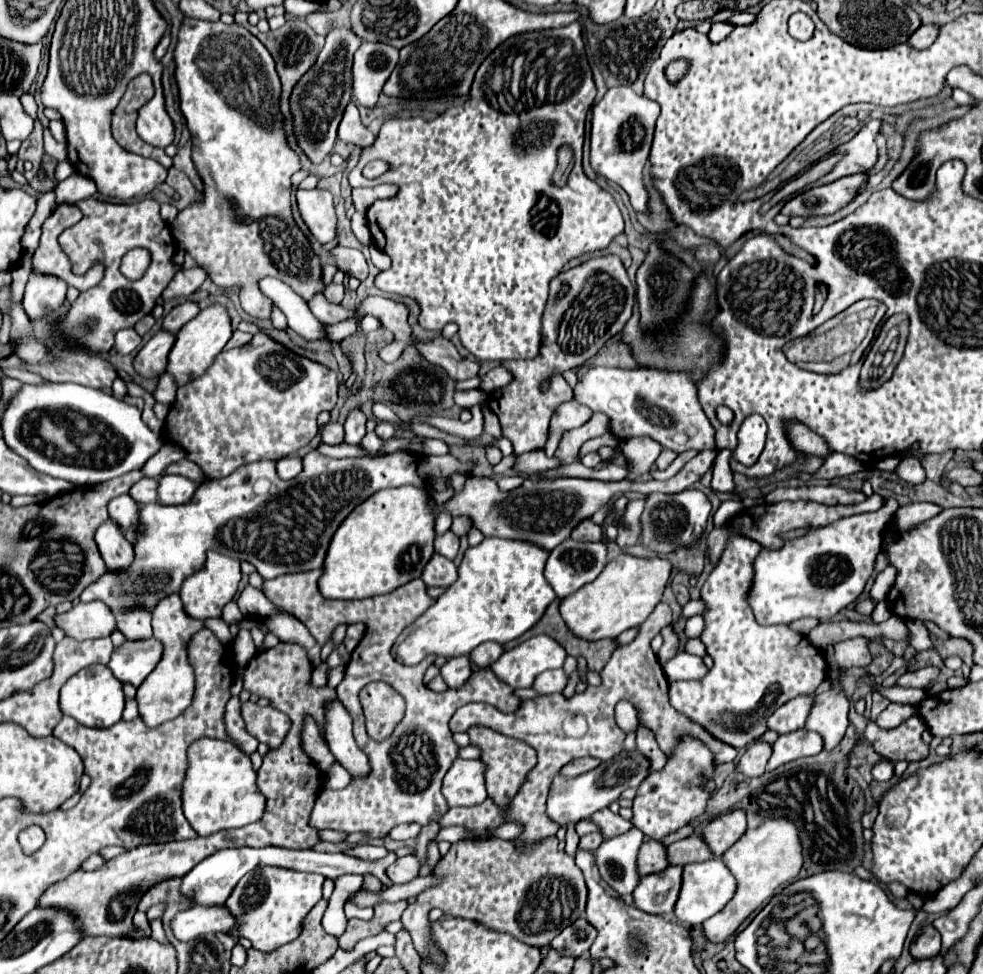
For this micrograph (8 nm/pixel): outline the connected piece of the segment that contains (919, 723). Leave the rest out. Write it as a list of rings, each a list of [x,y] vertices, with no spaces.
[[[912,716],[900,726],[891,730],[882,730],[876,726],[874,720],[866,720],[864,736],[874,746],[874,750],[892,760],[922,760],[928,756],[928,746],[922,742],[922,732],[926,730],[924,720],[920,716]]]

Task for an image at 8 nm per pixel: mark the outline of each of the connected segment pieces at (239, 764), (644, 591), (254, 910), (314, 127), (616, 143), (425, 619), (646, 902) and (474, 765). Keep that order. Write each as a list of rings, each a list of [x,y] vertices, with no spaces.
[[[196,740],[188,748],[188,770],[182,788],[182,810],[198,836],[218,830],[240,828],[256,822],[264,812],[266,798],[256,786],[256,772],[250,758],[228,740]]]
[[[620,554],[600,572],[596,582],[582,586],[576,594],[570,594],[560,602],[560,616],[566,626],[584,640],[602,640],[616,638],[628,628],[640,626],[660,602],[664,586],[670,578],[672,566],[664,558],[634,558],[628,554]]]
[[[258,866],[252,874],[240,878],[228,900],[226,908],[242,920],[242,926],[232,936],[238,940],[246,936],[252,940],[252,946],[262,952],[272,952],[282,944],[292,942],[300,934],[300,926],[308,910],[322,900],[322,882],[324,876],[314,872],[296,872],[276,866]]]
[[[334,28],[326,36],[326,46],[322,48],[316,64],[296,82],[290,94],[292,126],[296,142],[302,152],[310,158],[312,164],[322,164],[326,156],[332,154],[336,142],[336,130],[342,120],[342,112],[352,98],[352,56],[358,50],[362,40],[348,28]]]
[[[628,86],[610,88],[604,98],[592,108],[592,136],[590,136],[590,164],[596,174],[616,182],[626,190],[636,212],[646,210],[648,194],[642,186],[642,168],[650,154],[654,124],[658,120],[660,106]]]
[[[484,538],[478,546],[468,548],[458,566],[458,580],[444,590],[444,594],[420,616],[416,618],[397,638],[392,653],[400,664],[418,664],[428,654],[458,658],[468,656],[478,644],[492,640],[498,644],[506,644],[526,630],[530,630],[546,612],[548,604],[556,600],[552,586],[544,578],[548,552],[532,546],[530,542],[520,540],[504,540],[504,538]]]
[[[668,866],[662,872],[648,874],[640,880],[634,896],[634,906],[648,914],[670,914],[678,900],[682,882],[682,866]]]
[[[456,758],[444,776],[442,794],[450,808],[476,806],[486,798],[484,762]]]

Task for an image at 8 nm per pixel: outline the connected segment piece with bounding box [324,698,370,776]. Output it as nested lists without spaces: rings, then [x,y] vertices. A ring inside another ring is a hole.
[[[328,700],[324,706],[324,728],[326,728],[326,742],[334,758],[352,774],[364,776],[368,774],[368,758],[364,752],[358,750],[354,736],[352,736],[352,716],[344,710],[344,704],[336,700]]]

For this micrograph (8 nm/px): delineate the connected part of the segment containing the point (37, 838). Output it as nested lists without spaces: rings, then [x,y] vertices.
[[[28,826],[18,836],[24,854],[34,854],[36,850],[40,850],[40,846],[44,844],[44,838],[46,838],[46,834],[40,826]]]

